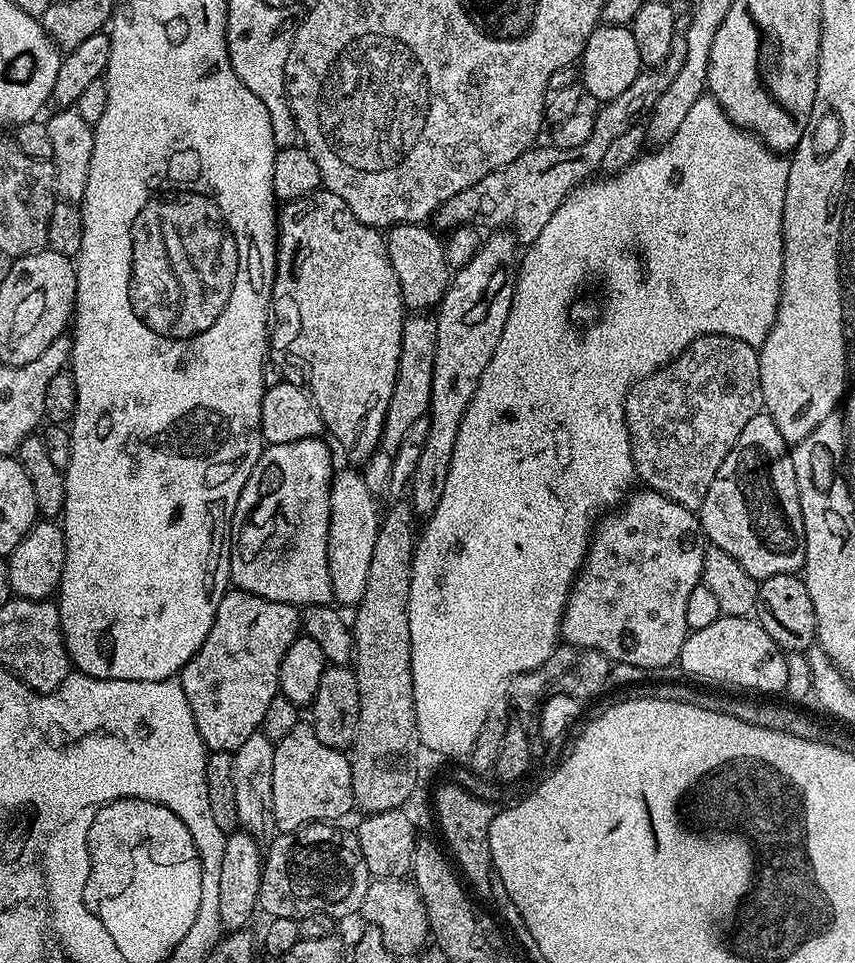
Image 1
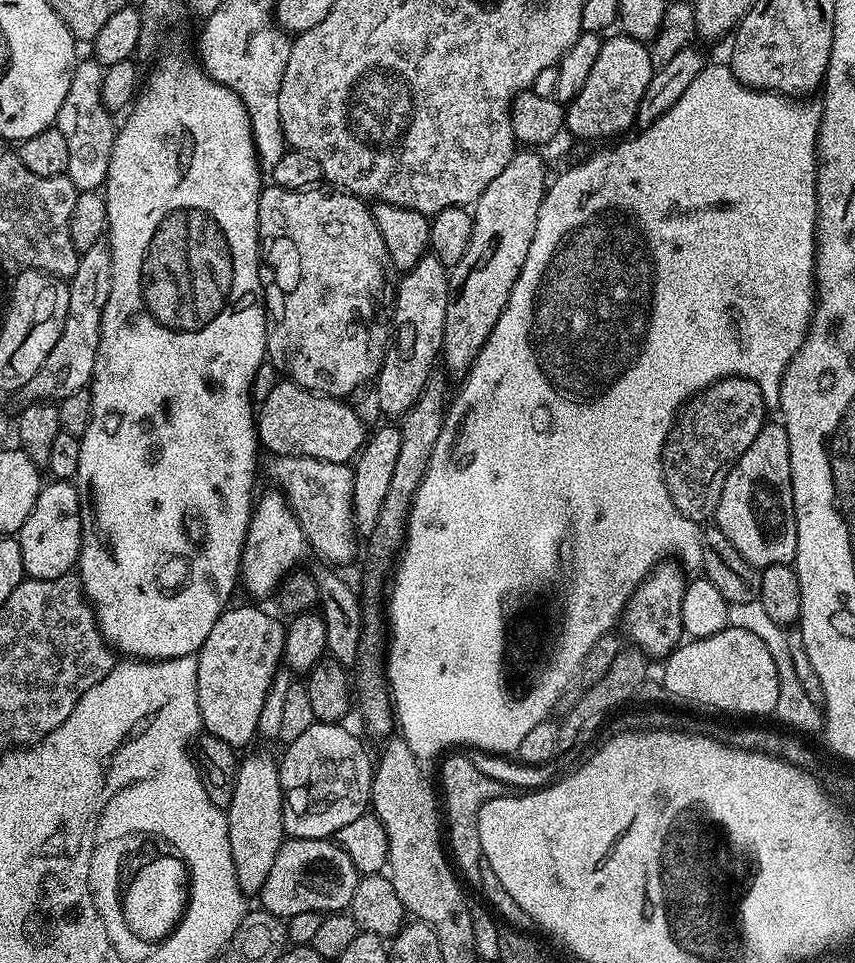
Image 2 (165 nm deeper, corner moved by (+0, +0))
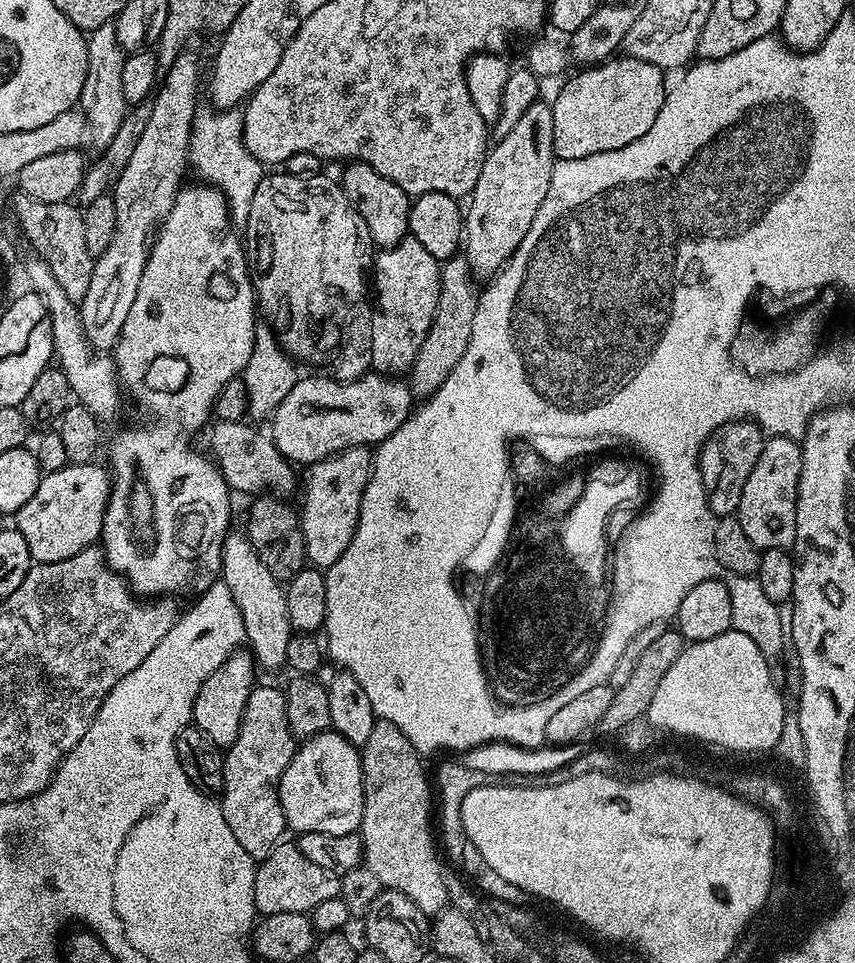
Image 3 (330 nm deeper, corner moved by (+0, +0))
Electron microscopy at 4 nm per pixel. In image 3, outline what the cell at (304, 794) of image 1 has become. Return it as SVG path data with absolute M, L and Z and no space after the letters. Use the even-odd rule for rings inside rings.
M331 730L303 741L280 779L280 805L284 811L285 825L291 831L293 828L293 833L321 832L337 836L356 832L362 822L364 809L364 767L360 761L360 749L346 742L342 734Z

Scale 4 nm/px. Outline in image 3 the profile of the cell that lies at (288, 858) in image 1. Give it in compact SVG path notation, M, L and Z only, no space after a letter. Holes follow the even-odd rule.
M281 842L274 851L256 865L254 878L254 902L261 917L283 912L311 913L318 902L340 895L340 876L332 868L310 862L295 843Z

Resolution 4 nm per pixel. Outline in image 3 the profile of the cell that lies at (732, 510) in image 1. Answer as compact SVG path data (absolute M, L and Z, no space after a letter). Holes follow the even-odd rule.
M768 436L762 446L762 454L758 454L758 462L754 470L750 470L750 478L746 478L746 486L742 486L742 498L734 513L738 522L742 522L742 530L746 538L754 542L761 550L765 548L791 549L796 543L796 503L798 502L798 478L802 474L802 450L800 444L785 436Z

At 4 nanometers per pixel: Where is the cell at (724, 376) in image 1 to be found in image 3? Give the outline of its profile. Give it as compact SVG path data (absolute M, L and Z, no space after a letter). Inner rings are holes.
M734 420L725 424L719 433L713 435L700 449L700 477L708 494L707 504L712 508L713 517L735 513L742 498L742 486L746 486L746 478L750 478L750 470L754 470L758 454L762 454L765 439L765 433L754 422Z

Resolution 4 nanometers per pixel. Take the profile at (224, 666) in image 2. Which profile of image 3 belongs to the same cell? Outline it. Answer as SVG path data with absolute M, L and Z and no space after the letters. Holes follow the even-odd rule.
M237 650L228 657L224 665L215 672L208 673L208 677L200 681L200 689L192 707L191 723L201 728L209 738L214 738L214 742L222 750L227 750L238 738L246 702L252 689L258 684L256 672L258 673L258 665L251 651Z

